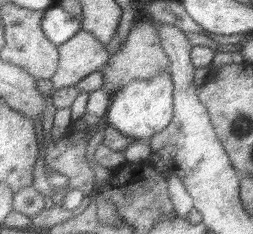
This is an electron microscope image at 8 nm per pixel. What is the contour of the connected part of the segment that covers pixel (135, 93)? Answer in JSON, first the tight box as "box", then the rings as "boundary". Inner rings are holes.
{"box":[106,71,174,141],"boundary":[[[162,71],[158,77],[152,77],[152,79],[134,79],[110,99],[112,103],[106,111],[106,123],[126,139],[134,139],[134,141],[152,139],[152,135],[162,133],[164,127],[172,123],[172,117],[174,117],[172,93],[174,93],[174,83],[166,71]]]}

